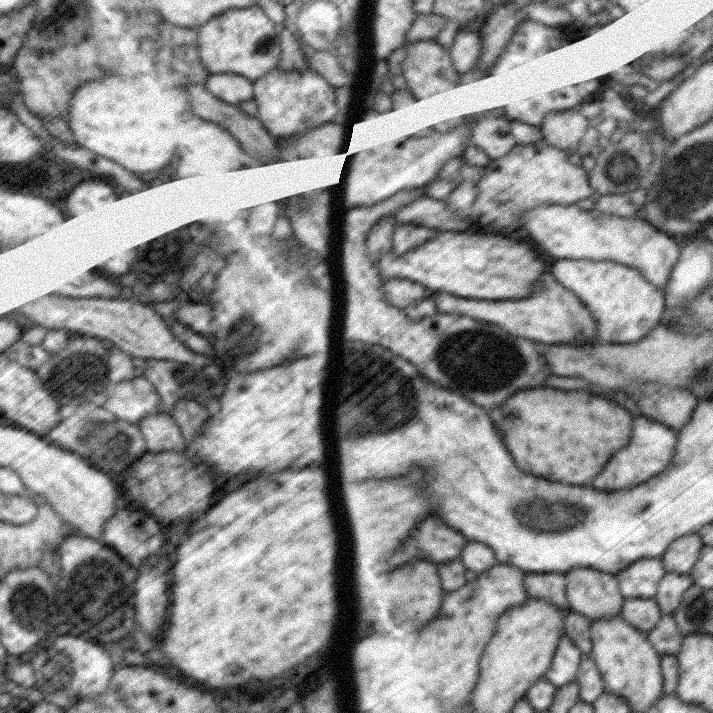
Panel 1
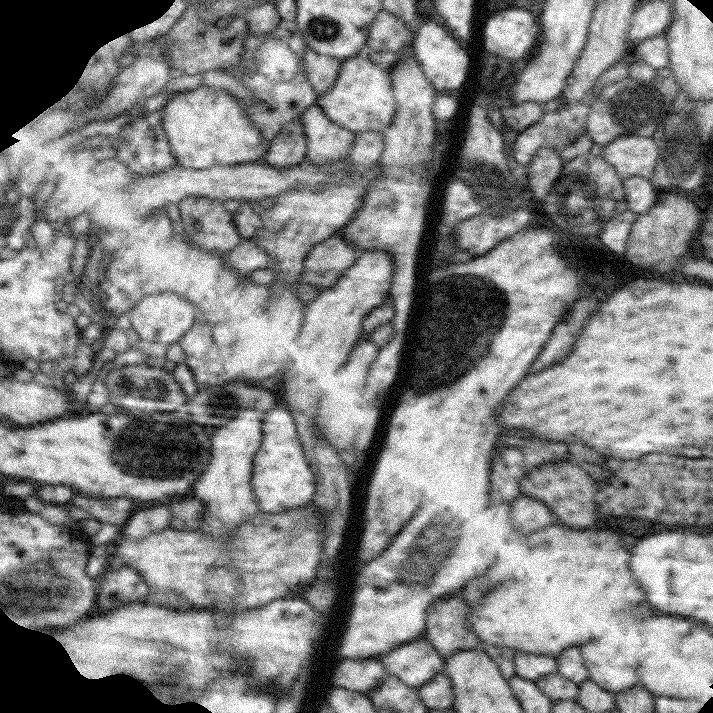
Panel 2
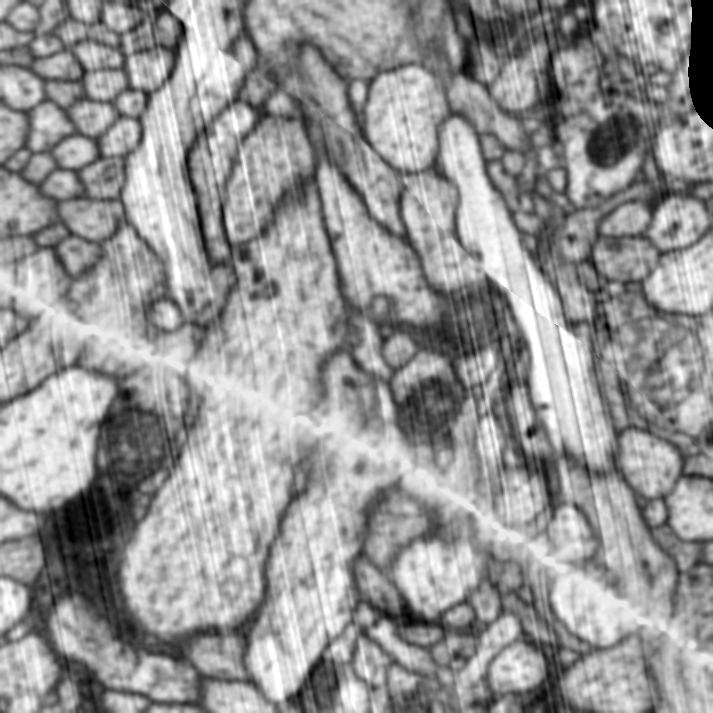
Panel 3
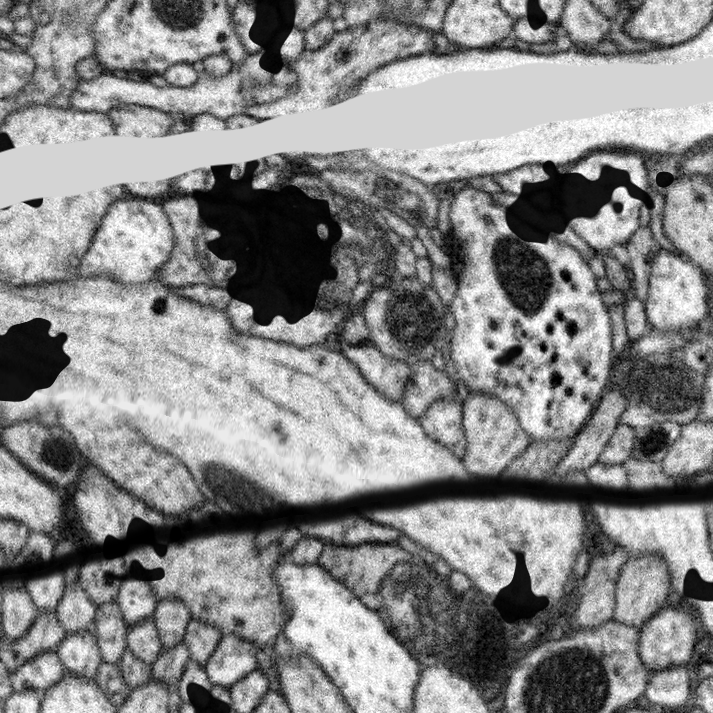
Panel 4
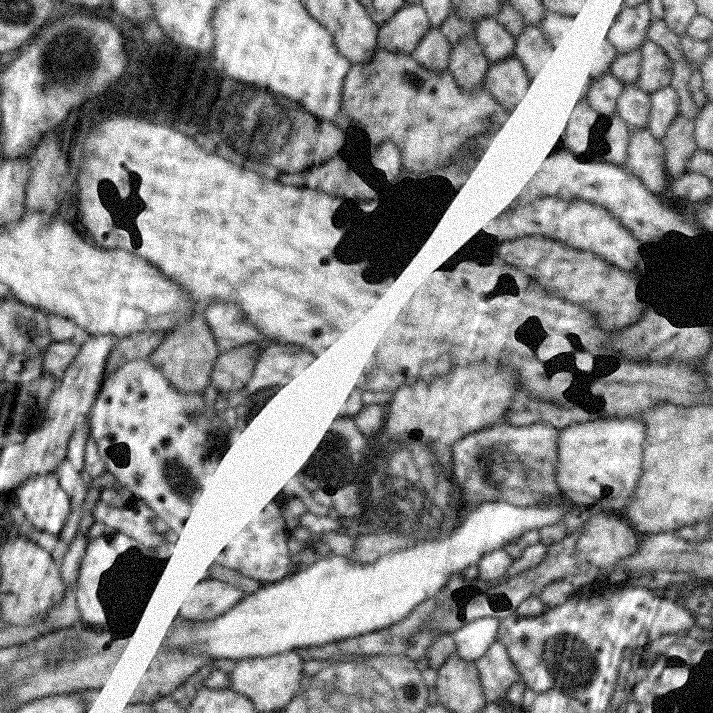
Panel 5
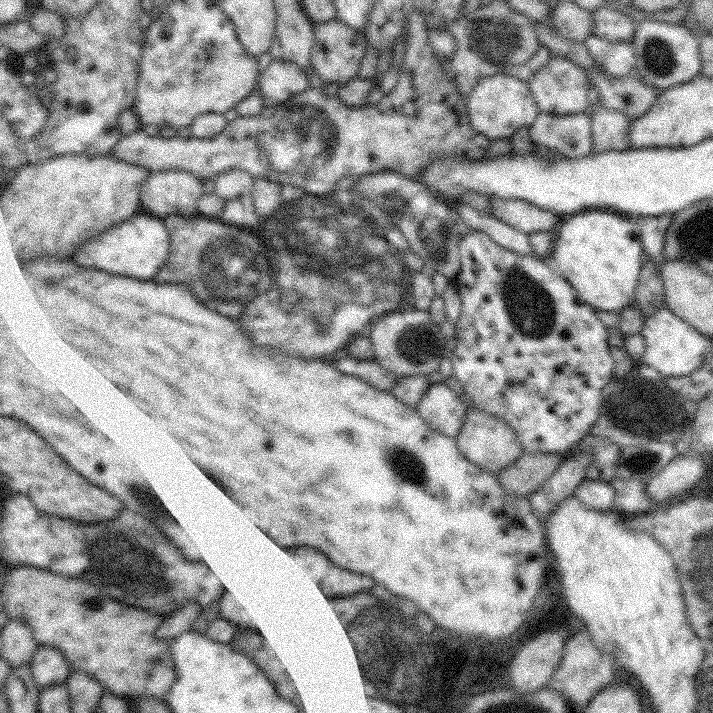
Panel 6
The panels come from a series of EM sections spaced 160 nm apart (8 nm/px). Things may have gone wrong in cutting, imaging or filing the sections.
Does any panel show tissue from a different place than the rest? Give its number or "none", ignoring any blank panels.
none

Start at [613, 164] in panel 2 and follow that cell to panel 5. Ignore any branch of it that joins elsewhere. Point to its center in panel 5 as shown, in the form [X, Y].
[55, 359]

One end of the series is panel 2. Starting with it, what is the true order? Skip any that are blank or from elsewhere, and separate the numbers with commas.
2, 1, 3, 5, 4, 6

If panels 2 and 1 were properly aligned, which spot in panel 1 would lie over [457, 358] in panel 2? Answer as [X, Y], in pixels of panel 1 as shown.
[366, 422]

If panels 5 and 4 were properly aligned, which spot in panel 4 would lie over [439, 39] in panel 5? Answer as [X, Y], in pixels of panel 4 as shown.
[197, 634]

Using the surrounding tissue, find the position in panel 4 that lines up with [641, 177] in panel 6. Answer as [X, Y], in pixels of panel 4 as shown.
[638, 121]

